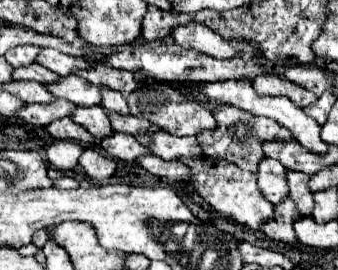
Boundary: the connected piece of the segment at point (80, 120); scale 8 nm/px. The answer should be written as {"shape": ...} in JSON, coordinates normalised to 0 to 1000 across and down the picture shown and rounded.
{"shape":[[[281,389],[281,396],[222,396],[222,419],[210,426],[210,441],[228,463],[246,463],[275,507],[317,507],[334,493],[328,463],[322,463],[322,433],[311,426],[311,404]]]}

